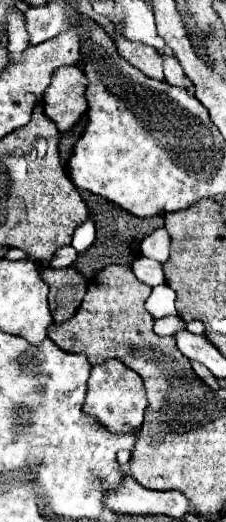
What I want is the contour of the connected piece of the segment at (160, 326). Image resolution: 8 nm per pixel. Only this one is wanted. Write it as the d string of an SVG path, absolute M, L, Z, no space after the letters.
M164 316L154 322L154 332L158 336L168 336L168 334L176 334L184 326L186 326L186 322L180 316Z

